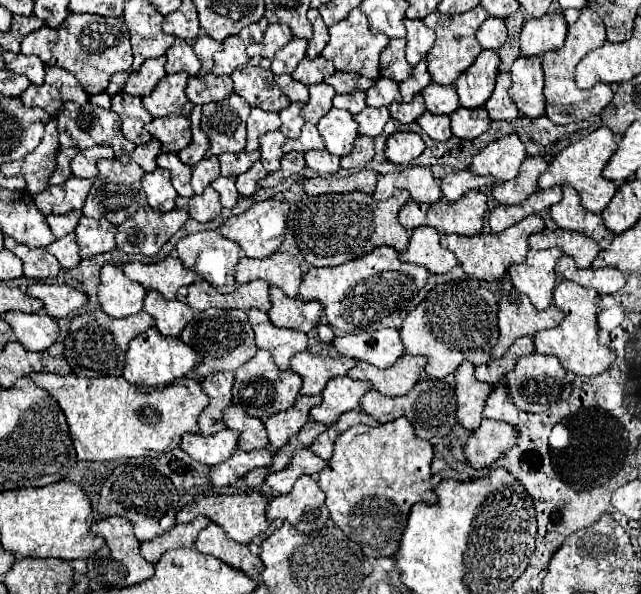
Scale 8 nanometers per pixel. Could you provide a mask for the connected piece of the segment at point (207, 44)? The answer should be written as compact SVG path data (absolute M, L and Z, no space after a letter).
M200 36L200 38L196 38L194 52L196 52L198 60L202 62L202 68L200 68L198 76L204 76L204 74L210 72L212 62L214 62L214 60L212 60L212 58L214 58L214 52L218 52L220 48L222 48L222 42L218 42L218 40L210 38L210 36Z

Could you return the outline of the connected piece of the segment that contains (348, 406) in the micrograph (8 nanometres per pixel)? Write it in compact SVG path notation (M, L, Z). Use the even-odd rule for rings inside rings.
M336 376L332 378L324 392L322 392L322 404L312 408L312 418L322 424L336 422L344 412L354 410L360 406L360 398L372 390L370 382L352 380L348 376Z

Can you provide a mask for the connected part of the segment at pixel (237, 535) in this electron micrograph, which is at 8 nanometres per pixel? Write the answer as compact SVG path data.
M252 492L252 494L212 494L212 496L200 496L196 500L190 500L182 510L176 514L178 524L186 524L196 516L208 516L212 522L224 526L226 534L240 542L240 544L250 544L256 536L264 534L268 530L268 520L266 520L266 506L268 498L262 492Z

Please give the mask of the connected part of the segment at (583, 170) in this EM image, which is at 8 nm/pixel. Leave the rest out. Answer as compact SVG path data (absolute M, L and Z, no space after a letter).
M600 126L598 130L594 130L592 134L584 136L582 140L570 144L568 148L564 148L548 166L548 170L540 176L538 180L538 186L542 190L546 188L552 188L556 184L570 184L572 188L576 188L576 192L580 194L580 200L582 200L582 206L594 214L600 214L608 202L612 200L612 196L616 194L618 186L616 182L608 180L602 176L602 170L606 168L610 156L616 152L618 144L616 144L616 138L614 138L614 132L608 128L608 126Z

